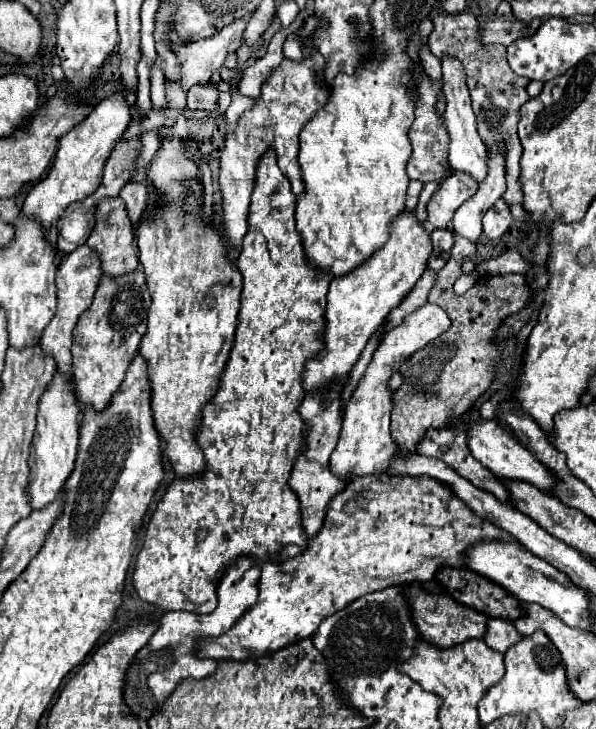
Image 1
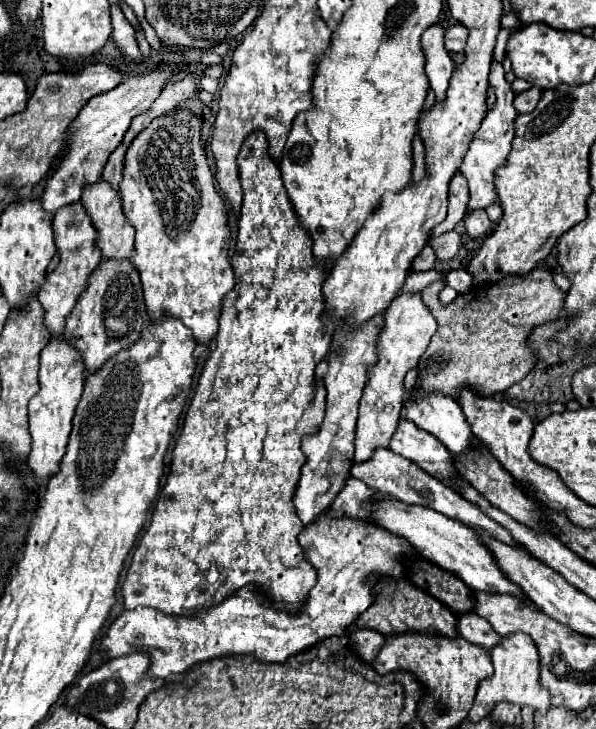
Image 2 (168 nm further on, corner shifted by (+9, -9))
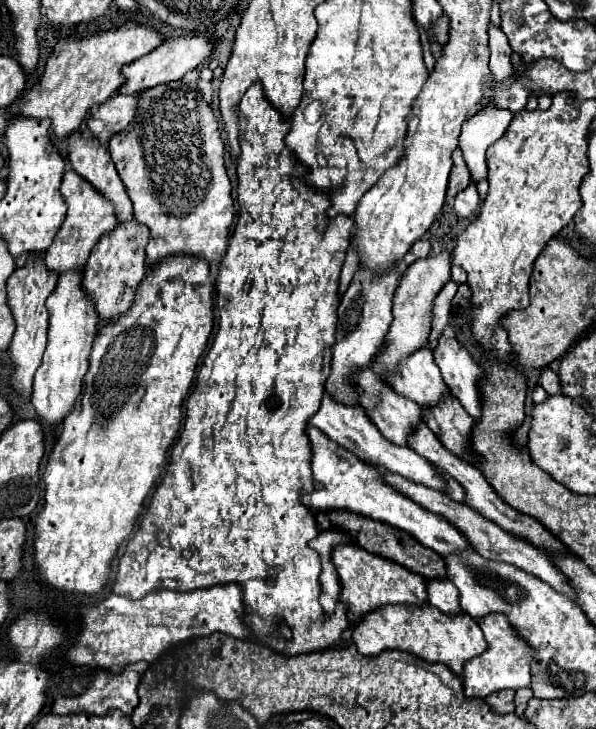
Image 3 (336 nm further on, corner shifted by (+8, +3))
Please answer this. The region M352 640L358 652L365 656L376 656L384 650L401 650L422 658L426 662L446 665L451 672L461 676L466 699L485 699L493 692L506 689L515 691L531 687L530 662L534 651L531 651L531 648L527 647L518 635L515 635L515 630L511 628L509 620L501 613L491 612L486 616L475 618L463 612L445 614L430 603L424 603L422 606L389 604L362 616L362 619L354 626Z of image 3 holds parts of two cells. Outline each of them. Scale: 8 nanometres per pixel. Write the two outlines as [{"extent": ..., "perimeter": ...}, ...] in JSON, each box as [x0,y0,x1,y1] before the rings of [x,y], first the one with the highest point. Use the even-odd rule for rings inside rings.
[{"extent":[352,603,487,676],"perimeter":[[[430,603],[422,606],[389,604],[371,610],[355,624],[352,640],[358,652],[365,656],[376,656],[384,650],[401,650],[426,662],[442,663],[457,676],[461,676],[464,662],[481,656],[487,647],[475,617],[463,612],[445,614]]]},{"extent":[461,612,534,699],"perimeter":[[[491,612],[476,619],[486,639],[487,647],[481,656],[475,656],[464,662],[461,680],[466,699],[485,699],[493,692],[531,687],[530,662],[534,651],[515,635],[515,630],[511,628],[506,616]]]}]

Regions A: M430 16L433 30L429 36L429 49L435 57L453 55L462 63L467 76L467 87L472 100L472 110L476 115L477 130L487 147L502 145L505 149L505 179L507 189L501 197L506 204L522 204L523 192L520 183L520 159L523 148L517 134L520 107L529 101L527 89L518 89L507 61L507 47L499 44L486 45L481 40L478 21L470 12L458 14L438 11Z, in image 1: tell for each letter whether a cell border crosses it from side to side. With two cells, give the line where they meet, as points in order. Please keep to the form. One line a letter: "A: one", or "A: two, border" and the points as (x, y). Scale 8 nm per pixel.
A: one

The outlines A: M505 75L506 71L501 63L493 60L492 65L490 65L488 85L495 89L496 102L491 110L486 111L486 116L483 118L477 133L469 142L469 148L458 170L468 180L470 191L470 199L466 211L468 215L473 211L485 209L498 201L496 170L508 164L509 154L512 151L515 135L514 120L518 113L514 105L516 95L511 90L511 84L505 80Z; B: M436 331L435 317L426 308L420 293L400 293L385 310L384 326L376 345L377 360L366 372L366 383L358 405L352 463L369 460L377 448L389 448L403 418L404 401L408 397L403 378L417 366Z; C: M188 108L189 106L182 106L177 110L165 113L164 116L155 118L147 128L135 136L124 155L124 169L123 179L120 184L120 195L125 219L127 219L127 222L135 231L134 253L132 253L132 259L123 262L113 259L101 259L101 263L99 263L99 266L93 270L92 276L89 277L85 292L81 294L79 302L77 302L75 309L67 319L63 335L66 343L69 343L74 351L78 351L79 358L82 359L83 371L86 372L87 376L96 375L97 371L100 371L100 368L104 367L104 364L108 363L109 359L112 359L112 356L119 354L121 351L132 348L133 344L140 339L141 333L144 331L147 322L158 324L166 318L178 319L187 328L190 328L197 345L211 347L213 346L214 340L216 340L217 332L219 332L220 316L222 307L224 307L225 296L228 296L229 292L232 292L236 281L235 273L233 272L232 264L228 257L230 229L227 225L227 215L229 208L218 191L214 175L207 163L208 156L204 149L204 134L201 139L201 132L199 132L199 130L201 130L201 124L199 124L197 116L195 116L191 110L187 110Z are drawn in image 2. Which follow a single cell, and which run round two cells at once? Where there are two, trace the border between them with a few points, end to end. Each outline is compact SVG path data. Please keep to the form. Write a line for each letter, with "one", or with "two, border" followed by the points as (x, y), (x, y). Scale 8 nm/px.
A: one
B: one
C: two, border (131, 260), (132, 266), (139, 276), (147, 321)

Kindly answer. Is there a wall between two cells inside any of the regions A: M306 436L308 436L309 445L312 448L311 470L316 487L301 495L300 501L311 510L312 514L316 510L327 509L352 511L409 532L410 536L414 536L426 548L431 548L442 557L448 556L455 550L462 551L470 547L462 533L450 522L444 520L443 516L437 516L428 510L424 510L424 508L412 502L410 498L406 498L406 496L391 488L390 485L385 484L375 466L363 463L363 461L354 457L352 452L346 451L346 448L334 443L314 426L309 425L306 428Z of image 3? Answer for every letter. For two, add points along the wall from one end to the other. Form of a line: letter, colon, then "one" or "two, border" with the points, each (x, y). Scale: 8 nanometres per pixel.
A: one

